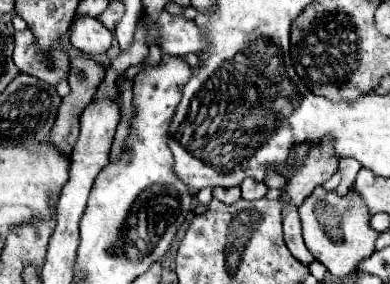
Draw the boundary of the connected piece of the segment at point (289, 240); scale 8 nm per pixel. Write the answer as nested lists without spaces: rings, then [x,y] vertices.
[[[288,210],[288,214],[284,214],[284,240],[286,240],[286,246],[292,252],[292,256],[296,260],[300,260],[304,266],[314,262],[314,256],[310,254],[310,250],[304,244],[302,230],[300,230],[300,216],[296,210]]]

